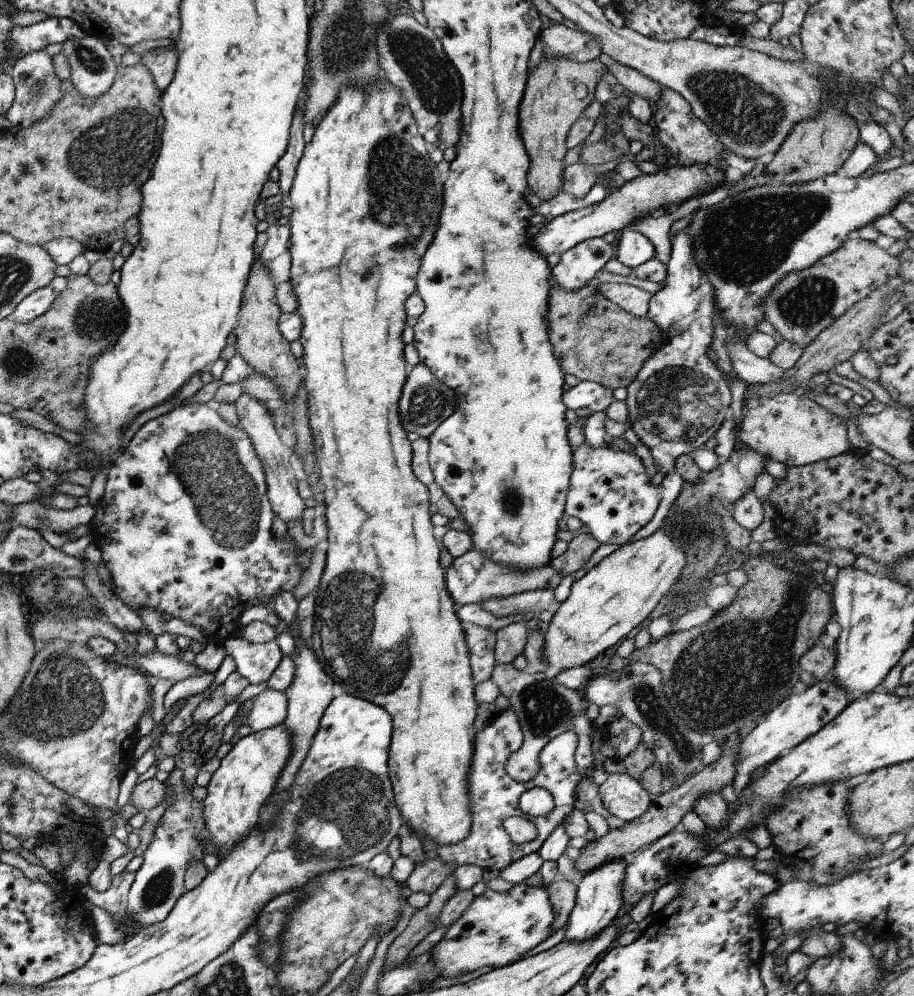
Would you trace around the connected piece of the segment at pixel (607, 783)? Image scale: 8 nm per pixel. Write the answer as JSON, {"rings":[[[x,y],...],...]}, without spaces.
{"rings":[[[624,774],[607,776],[597,788],[601,808],[625,822],[637,819],[653,802],[653,798],[640,786],[639,781]]]}

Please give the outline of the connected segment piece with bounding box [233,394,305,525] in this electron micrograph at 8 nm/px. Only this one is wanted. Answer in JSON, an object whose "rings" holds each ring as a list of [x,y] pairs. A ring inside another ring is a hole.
{"rings":[[[241,394],[233,406],[238,417],[240,428],[249,436],[254,452],[257,454],[263,466],[264,478],[266,483],[266,496],[275,516],[278,516],[285,525],[291,522],[302,520],[302,513],[305,509],[304,500],[299,496],[296,488],[295,474],[289,464],[289,456],[293,450],[281,443],[279,440],[274,423],[268,416],[266,409],[258,404],[254,399]]]}

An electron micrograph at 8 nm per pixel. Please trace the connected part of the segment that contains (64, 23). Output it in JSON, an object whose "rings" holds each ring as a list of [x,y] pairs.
{"rings":[[[50,17],[46,20],[37,22],[33,25],[19,27],[11,24],[10,30],[6,35],[6,59],[3,59],[5,71],[11,68],[10,63],[14,63],[21,56],[27,55],[34,51],[41,51],[48,44],[63,43],[69,38],[81,39],[85,37],[85,33],[81,31],[75,23],[64,17]]]}

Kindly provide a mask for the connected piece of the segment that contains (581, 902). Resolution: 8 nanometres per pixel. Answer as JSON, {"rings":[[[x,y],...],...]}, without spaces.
{"rings":[[[625,860],[610,861],[603,866],[583,875],[576,887],[573,909],[565,924],[565,940],[569,943],[583,943],[599,935],[617,918],[617,911],[622,905],[620,887],[624,874]]]}

